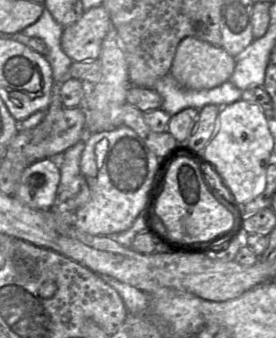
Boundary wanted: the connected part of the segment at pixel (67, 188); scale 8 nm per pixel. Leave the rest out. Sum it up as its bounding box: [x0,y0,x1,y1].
[49,140,84,200]

